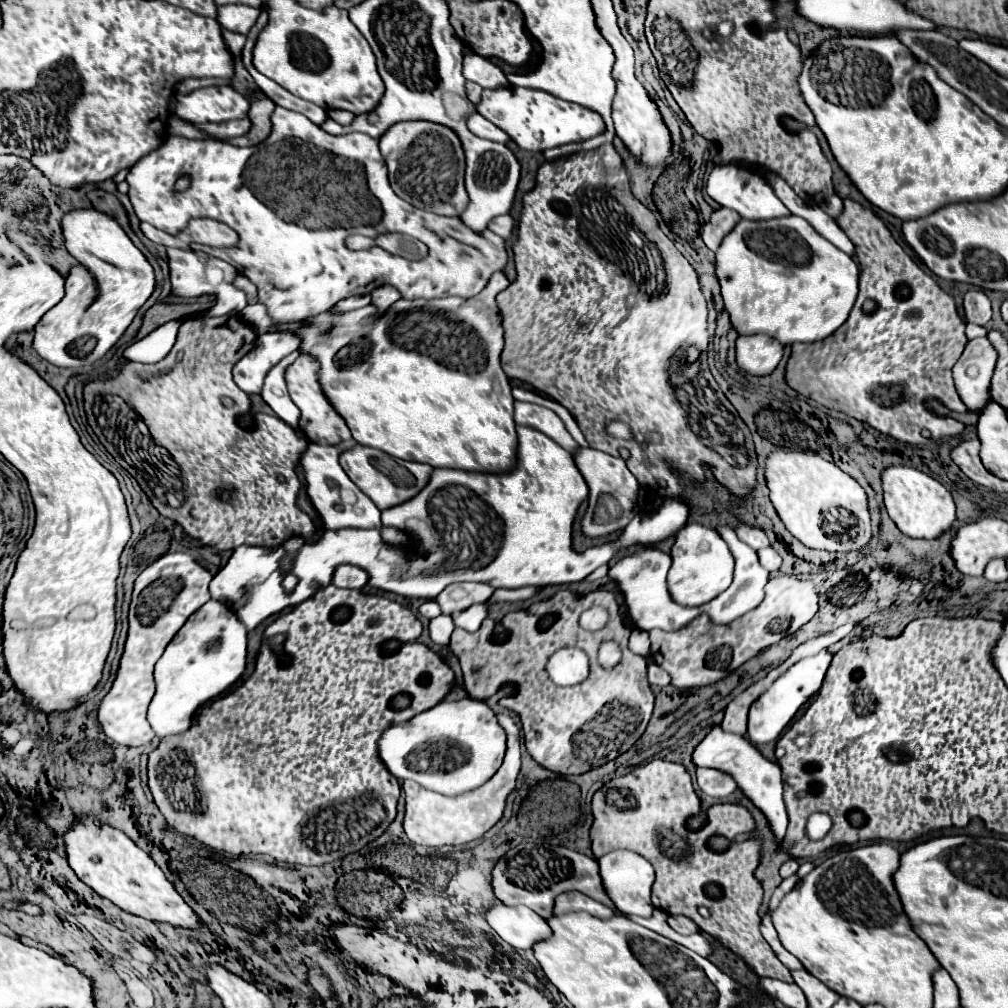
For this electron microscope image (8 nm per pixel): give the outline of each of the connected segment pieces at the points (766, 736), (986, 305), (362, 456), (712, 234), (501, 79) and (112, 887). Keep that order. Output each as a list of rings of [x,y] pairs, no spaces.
[[[824,649],[824,651],[820,651],[812,657],[800,659],[786,673],[782,673],[772,683],[772,687],[768,691],[764,691],[752,703],[750,713],[748,713],[748,739],[752,743],[770,743],[770,741],[774,741],[782,733],[782,729],[790,723],[790,719],[796,715],[796,711],[820,689],[830,661],[832,661],[832,653],[828,649]]]
[[[980,289],[968,291],[964,295],[964,311],[966,311],[968,323],[976,323],[976,325],[986,325],[992,317],[990,301]]]
[[[356,445],[350,451],[344,451],[340,455],[340,465],[344,467],[346,475],[358,485],[358,489],[366,493],[380,511],[384,511],[386,507],[396,507],[396,503],[406,503],[406,499],[418,495],[418,491],[426,487],[432,473],[430,465],[394,459],[380,449],[372,449],[364,445]]]
[[[716,209],[710,217],[710,221],[704,225],[702,229],[702,239],[706,243],[708,249],[716,251],[722,243],[722,239],[734,229],[734,225],[740,221],[740,215],[736,211],[730,211],[730,209]]]
[[[472,51],[464,53],[464,77],[468,81],[478,83],[484,89],[496,89],[508,85],[508,79],[498,65]]]
[[[86,815],[82,819],[76,819],[62,839],[70,867],[74,869],[78,879],[82,879],[98,895],[110,899],[120,909],[150,921],[164,921],[186,929],[200,927],[196,913],[184,903],[174,885],[160,871],[160,867],[122,831],[104,825],[92,815]]]

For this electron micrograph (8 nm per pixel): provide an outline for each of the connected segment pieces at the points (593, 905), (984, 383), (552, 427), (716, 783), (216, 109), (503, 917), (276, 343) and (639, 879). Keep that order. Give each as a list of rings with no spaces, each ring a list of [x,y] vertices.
[[[570,891],[570,893],[562,893],[556,899],[554,905],[554,913],[562,915],[562,913],[570,913],[570,911],[586,911],[590,915],[596,915],[600,919],[610,919],[612,917],[612,909],[578,893],[578,891]]]
[[[986,337],[968,341],[962,357],[954,365],[954,385],[972,413],[982,413],[990,399],[990,379],[996,367],[996,349]]]
[[[516,401],[514,407],[516,407],[516,413],[514,413],[516,425],[528,425],[542,431],[544,435],[554,439],[558,445],[562,445],[566,451],[574,451],[574,447],[578,447],[578,443],[574,443],[570,435],[566,435],[566,427],[562,427],[562,421],[558,419],[558,415],[554,415],[550,409],[522,403],[522,401]]]
[[[697,768],[696,781],[702,792],[710,797],[722,799],[737,789],[737,785],[730,775],[715,769]]]
[[[204,87],[192,91],[190,95],[172,97],[172,113],[190,123],[224,123],[230,119],[242,119],[248,115],[248,107],[248,99],[232,87]]]
[[[498,903],[486,911],[486,921],[516,951],[530,949],[536,941],[542,941],[552,933],[548,923],[524,905],[508,907]]]
[[[288,333],[266,335],[260,339],[260,347],[254,347],[242,361],[234,367],[234,383],[246,391],[248,395],[262,391],[262,379],[266,379],[266,371],[278,365],[286,355],[298,349],[298,337]]]
[[[616,849],[616,851],[610,851],[604,857],[600,857],[598,865],[600,865],[600,877],[604,883],[604,889],[618,911],[622,911],[626,915],[640,915],[640,917],[650,917],[654,913],[654,905],[650,901],[654,869],[646,859],[642,859],[642,855],[626,851],[626,849]]]

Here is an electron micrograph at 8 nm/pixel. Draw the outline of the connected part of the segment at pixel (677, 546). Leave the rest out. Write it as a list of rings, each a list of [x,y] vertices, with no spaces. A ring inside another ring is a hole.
[[[688,523],[678,531],[670,555],[672,555],[672,567],[668,571],[668,591],[672,599],[680,605],[686,607],[704,605],[706,601],[726,591],[728,585],[732,583],[734,557],[716,529],[704,527],[700,523]]]

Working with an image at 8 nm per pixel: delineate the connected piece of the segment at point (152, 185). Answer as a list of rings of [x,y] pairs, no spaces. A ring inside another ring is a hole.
[[[276,107],[276,111],[272,113],[272,133],[258,147],[234,147],[224,141],[196,141],[186,137],[168,137],[162,143],[162,147],[142,157],[128,171],[126,183],[130,187],[128,197],[134,205],[138,219],[170,235],[176,235],[178,231],[182,231],[188,225],[188,221],[194,217],[210,217],[232,227],[240,237],[236,247],[216,249],[216,247],[192,243],[192,251],[202,251],[206,255],[224,259],[230,265],[234,265],[240,275],[246,275],[258,287],[258,301],[266,305],[268,315],[276,323],[300,321],[304,317],[322,313],[334,307],[340,299],[368,293],[380,285],[394,285],[404,299],[418,299],[418,297],[434,299],[442,295],[458,295],[462,299],[470,299],[486,287],[494,271],[500,271],[506,265],[504,241],[492,231],[486,229],[484,233],[474,233],[458,217],[440,217],[428,211],[420,211],[410,203],[402,201],[398,195],[394,195],[388,183],[386,163],[378,151],[378,141],[362,133],[352,133],[342,137],[328,135],[318,125],[310,123],[304,115],[282,107]],[[184,175],[190,177],[190,187],[182,193],[172,193],[176,179]],[[348,229],[352,229],[352,233],[360,233],[372,239],[378,237],[380,233],[410,235],[426,243],[430,253],[420,261],[408,261],[408,259],[390,255],[382,247],[372,247],[366,253],[352,253],[344,245],[346,237],[350,235]],[[262,281],[274,281],[276,289],[266,291],[262,287]]]

